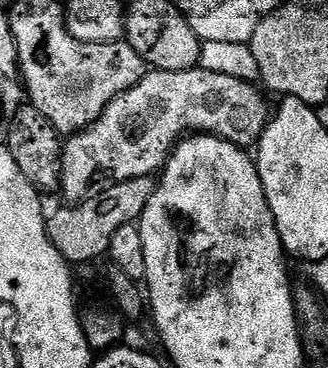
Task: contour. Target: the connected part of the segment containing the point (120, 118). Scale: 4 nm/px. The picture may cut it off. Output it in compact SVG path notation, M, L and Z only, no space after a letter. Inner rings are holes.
M200 66L187 71L147 70L145 77L132 85L132 89L120 93L106 106L95 123L83 131L75 131L63 142L60 195L67 199L63 199L67 204L77 205L91 194L90 186L101 175L111 175L114 181L157 176L170 160L174 148L191 135L215 135L218 139L235 143L237 147L253 148L265 133L272 115L271 108L266 108L265 97L254 83L245 83L224 73L208 73Z

